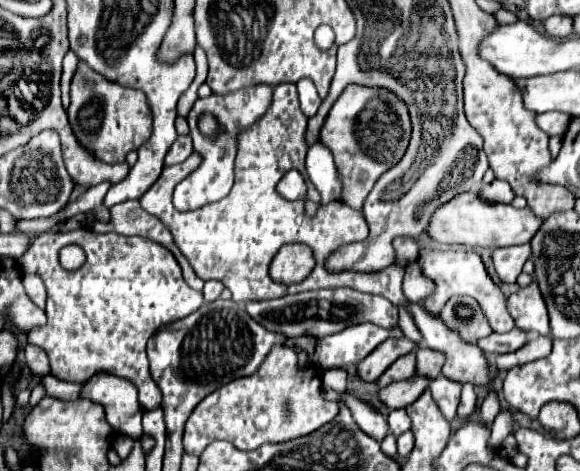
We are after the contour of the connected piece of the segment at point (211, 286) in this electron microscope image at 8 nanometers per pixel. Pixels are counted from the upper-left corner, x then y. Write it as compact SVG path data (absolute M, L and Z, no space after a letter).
M207 281L203 287L203 297L205 297L205 301L215 301L215 299L219 299L221 291L223 291L223 285L219 281Z

